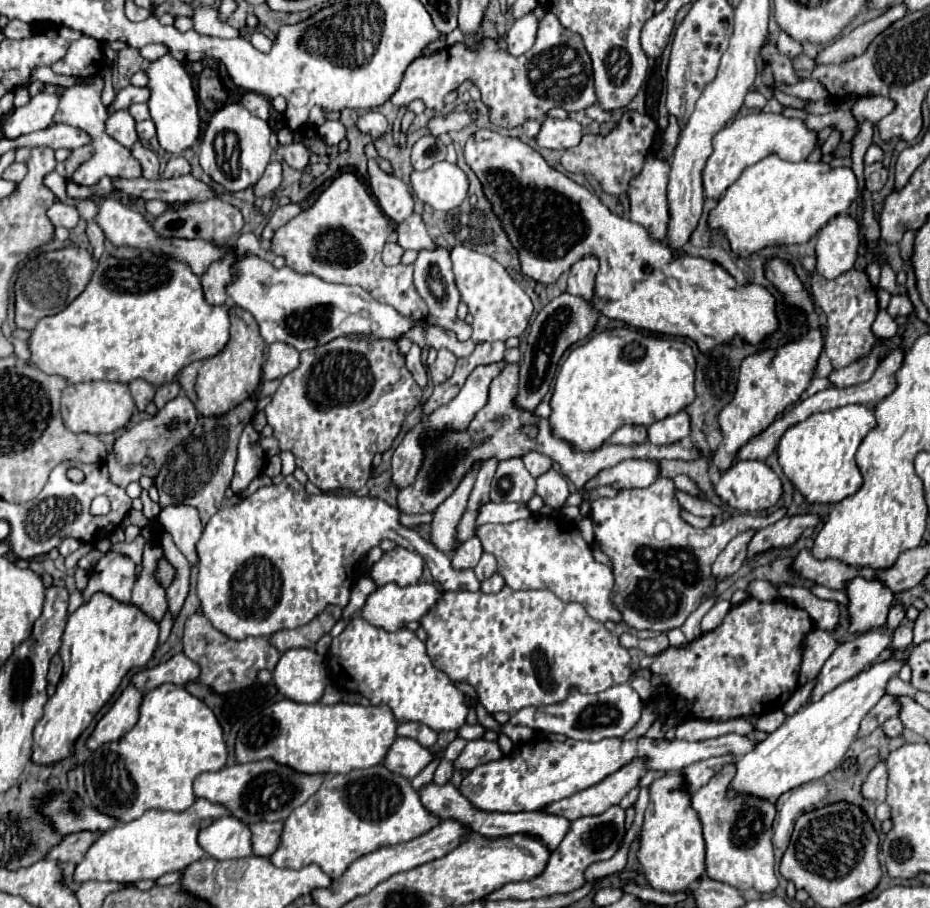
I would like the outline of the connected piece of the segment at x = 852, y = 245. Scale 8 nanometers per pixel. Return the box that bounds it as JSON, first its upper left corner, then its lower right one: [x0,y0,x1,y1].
[815,215,857,281]

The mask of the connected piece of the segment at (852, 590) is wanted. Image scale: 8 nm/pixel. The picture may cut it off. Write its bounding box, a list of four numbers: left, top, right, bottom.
[845,575,895,633]

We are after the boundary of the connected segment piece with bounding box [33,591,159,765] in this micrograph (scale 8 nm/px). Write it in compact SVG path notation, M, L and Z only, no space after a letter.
M99 591L85 605L73 611L67 619L63 645L59 651L63 659L63 675L55 695L45 705L45 713L41 721L35 725L33 761L43 765L43 763L55 763L59 759L69 757L73 753L73 741L87 729L87 725L97 715L97 711L111 699L125 673L133 667L143 667L153 657L157 645L159 645L159 623L151 619L147 613L143 613L139 607L135 607L133 603L121 603L111 595Z

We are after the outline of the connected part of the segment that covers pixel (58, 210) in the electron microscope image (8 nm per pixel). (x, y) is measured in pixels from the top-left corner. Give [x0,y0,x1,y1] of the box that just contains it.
[47,201,79,229]

